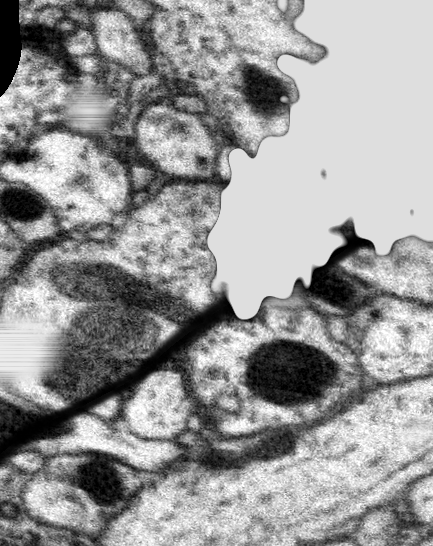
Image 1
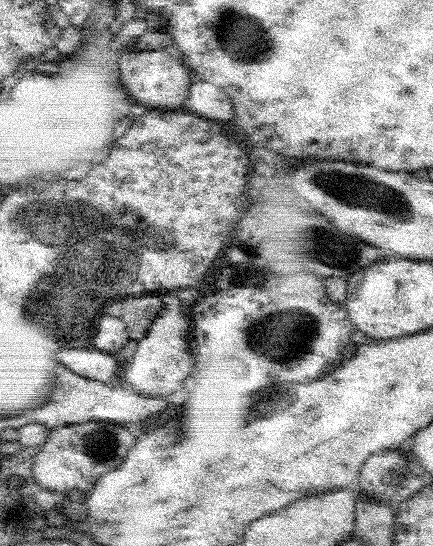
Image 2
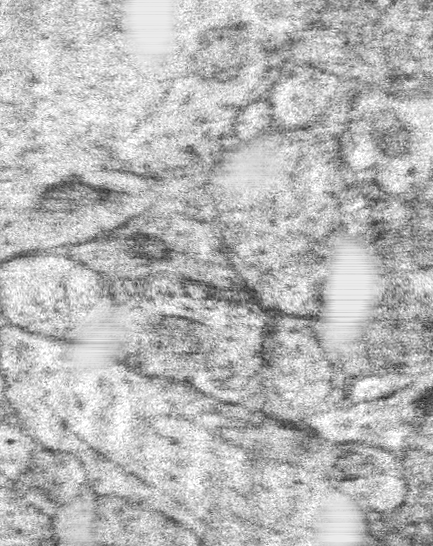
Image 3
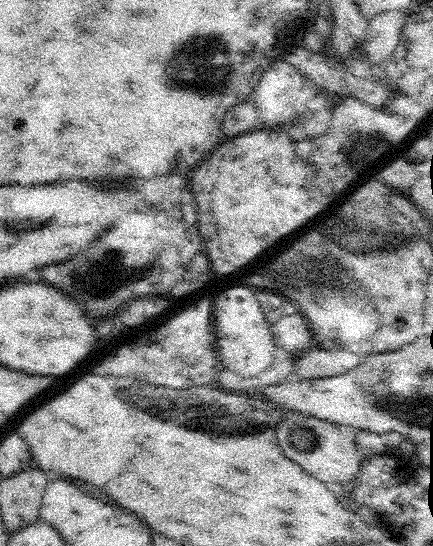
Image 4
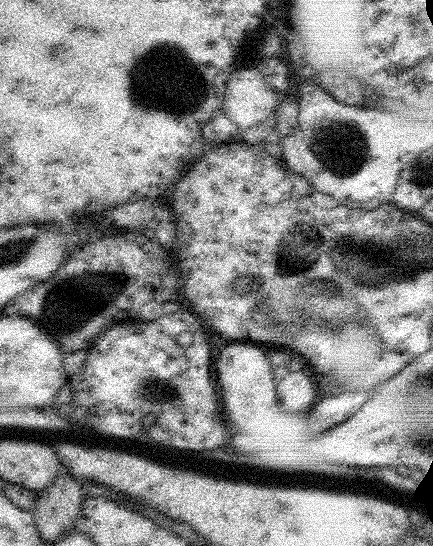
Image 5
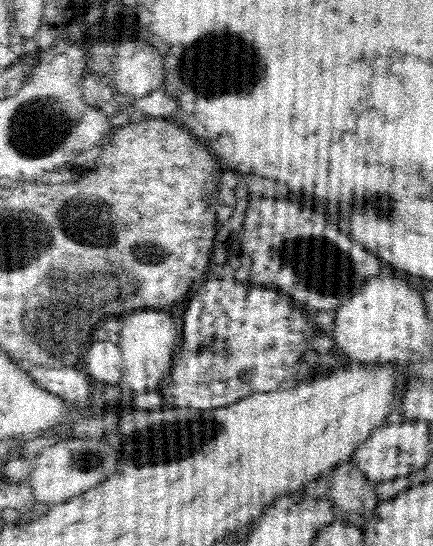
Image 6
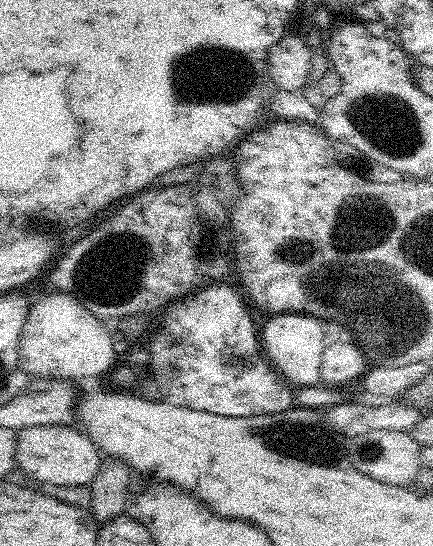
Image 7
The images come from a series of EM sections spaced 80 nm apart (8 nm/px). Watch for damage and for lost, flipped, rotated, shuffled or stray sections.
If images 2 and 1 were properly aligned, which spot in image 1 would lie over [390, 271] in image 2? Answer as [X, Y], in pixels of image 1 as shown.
[395, 319]

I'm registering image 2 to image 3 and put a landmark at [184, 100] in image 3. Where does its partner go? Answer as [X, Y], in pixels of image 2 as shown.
[280, 83]

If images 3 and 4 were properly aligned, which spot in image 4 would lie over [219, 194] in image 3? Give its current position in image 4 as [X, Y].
[197, 191]

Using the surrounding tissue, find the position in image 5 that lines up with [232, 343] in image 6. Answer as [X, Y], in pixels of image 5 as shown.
[157, 384]

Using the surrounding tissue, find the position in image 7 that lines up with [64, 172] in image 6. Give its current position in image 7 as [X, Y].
[377, 174]

